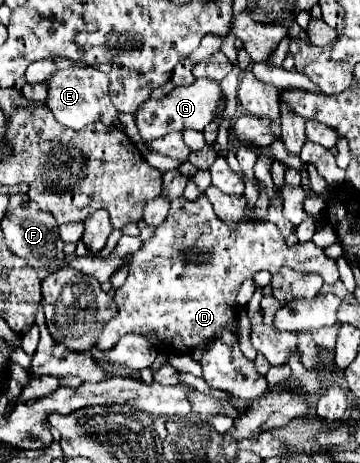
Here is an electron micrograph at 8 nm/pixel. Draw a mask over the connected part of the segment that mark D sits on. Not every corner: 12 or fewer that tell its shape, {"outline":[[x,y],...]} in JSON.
{"outline":[[177,197],[129,263],[97,349],[145,335],[253,401],[233,327],[239,285],[281,267],[339,281],[311,241]]}

